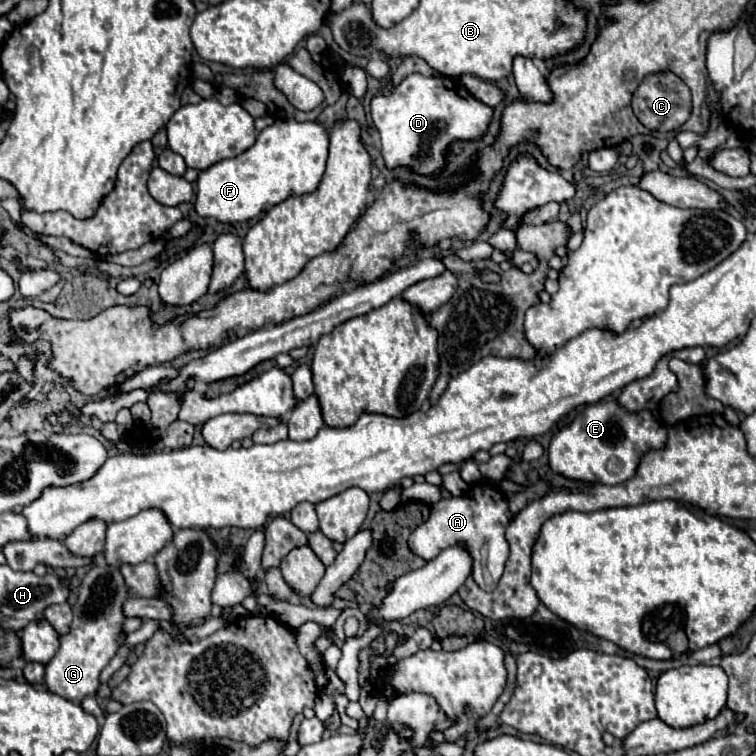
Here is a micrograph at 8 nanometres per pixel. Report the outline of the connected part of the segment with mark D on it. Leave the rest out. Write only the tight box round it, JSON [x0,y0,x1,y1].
[372,75,492,173]

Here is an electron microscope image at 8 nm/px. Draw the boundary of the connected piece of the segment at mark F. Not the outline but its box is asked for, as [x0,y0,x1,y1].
[194,119,328,223]

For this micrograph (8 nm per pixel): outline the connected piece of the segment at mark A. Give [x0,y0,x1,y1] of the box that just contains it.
[410,485,508,591]

